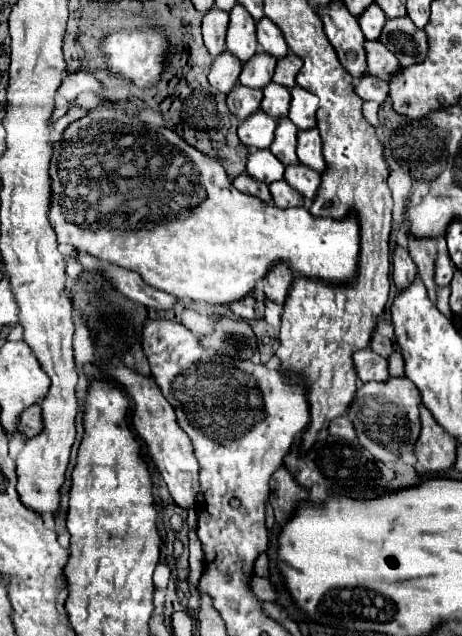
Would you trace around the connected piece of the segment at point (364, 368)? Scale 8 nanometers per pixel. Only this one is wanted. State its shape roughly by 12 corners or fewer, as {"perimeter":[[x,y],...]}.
{"perimeter":[[370,349],[354,351],[362,383],[386,381],[388,361]]}

